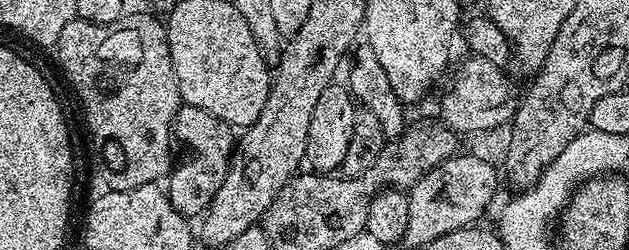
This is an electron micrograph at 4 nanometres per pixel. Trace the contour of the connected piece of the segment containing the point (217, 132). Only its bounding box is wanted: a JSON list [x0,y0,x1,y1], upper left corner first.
[168,105,236,216]

